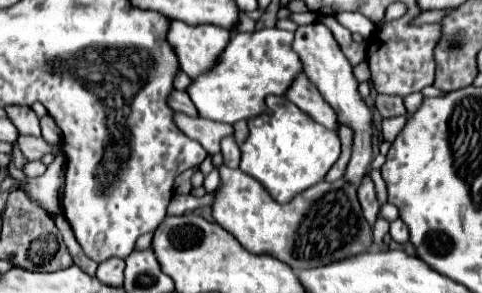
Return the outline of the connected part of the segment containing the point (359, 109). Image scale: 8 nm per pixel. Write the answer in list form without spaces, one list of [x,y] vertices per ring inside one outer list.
[[[315,21],[311,25],[297,27],[291,47],[301,57],[305,75],[317,85],[323,99],[335,109],[339,123],[345,123],[355,131],[353,157],[351,157],[351,161],[347,165],[345,179],[351,181],[353,185],[359,185],[363,175],[369,169],[369,163],[371,163],[371,111],[369,111],[369,107],[365,105],[365,101],[361,99],[361,95],[357,91],[359,83],[353,77],[353,71],[351,71],[353,67],[347,61],[347,57],[343,55],[343,51],[337,47],[337,41],[333,39],[333,33],[319,21]]]

